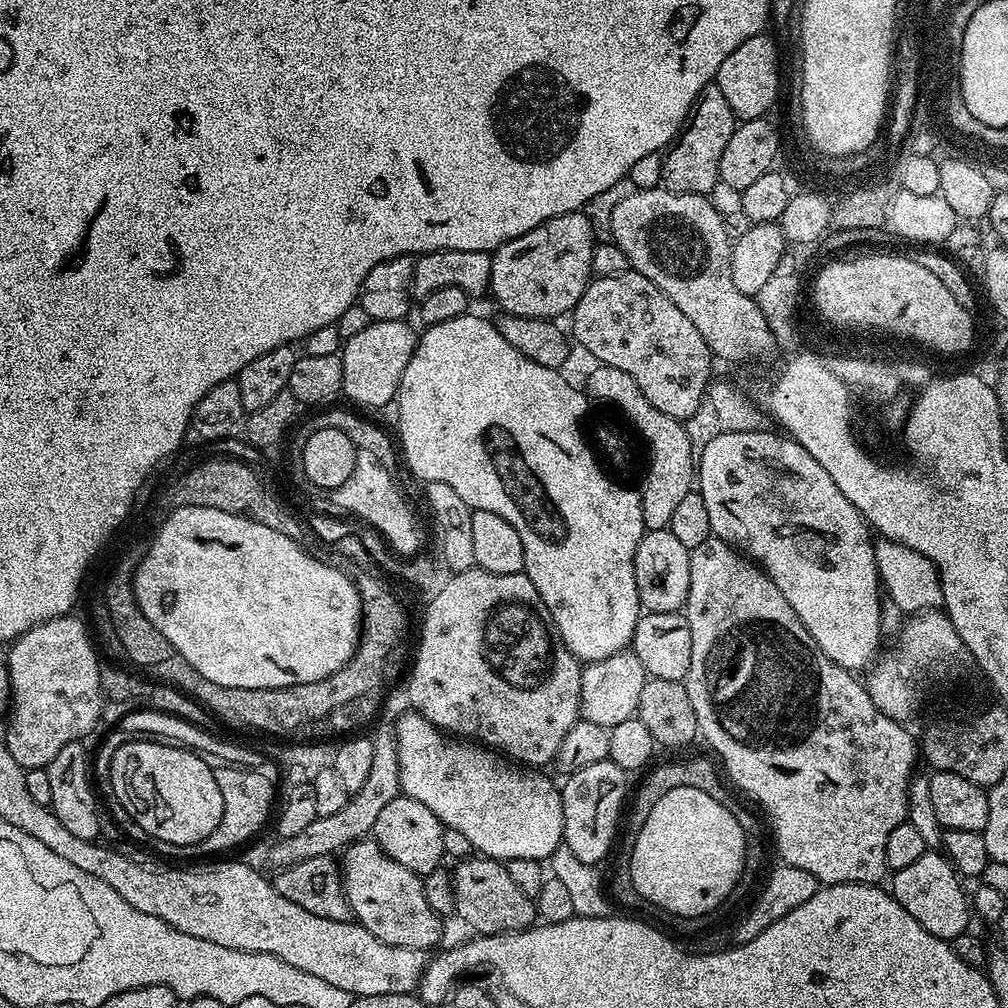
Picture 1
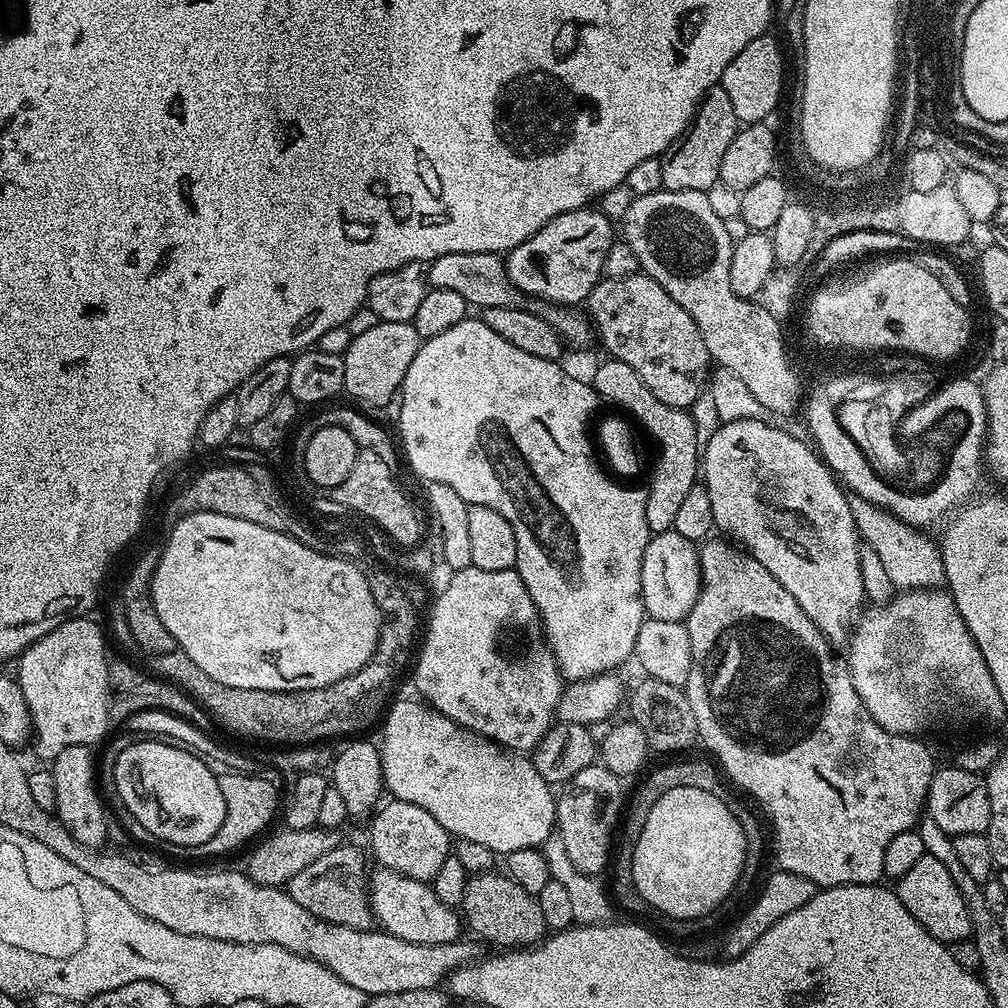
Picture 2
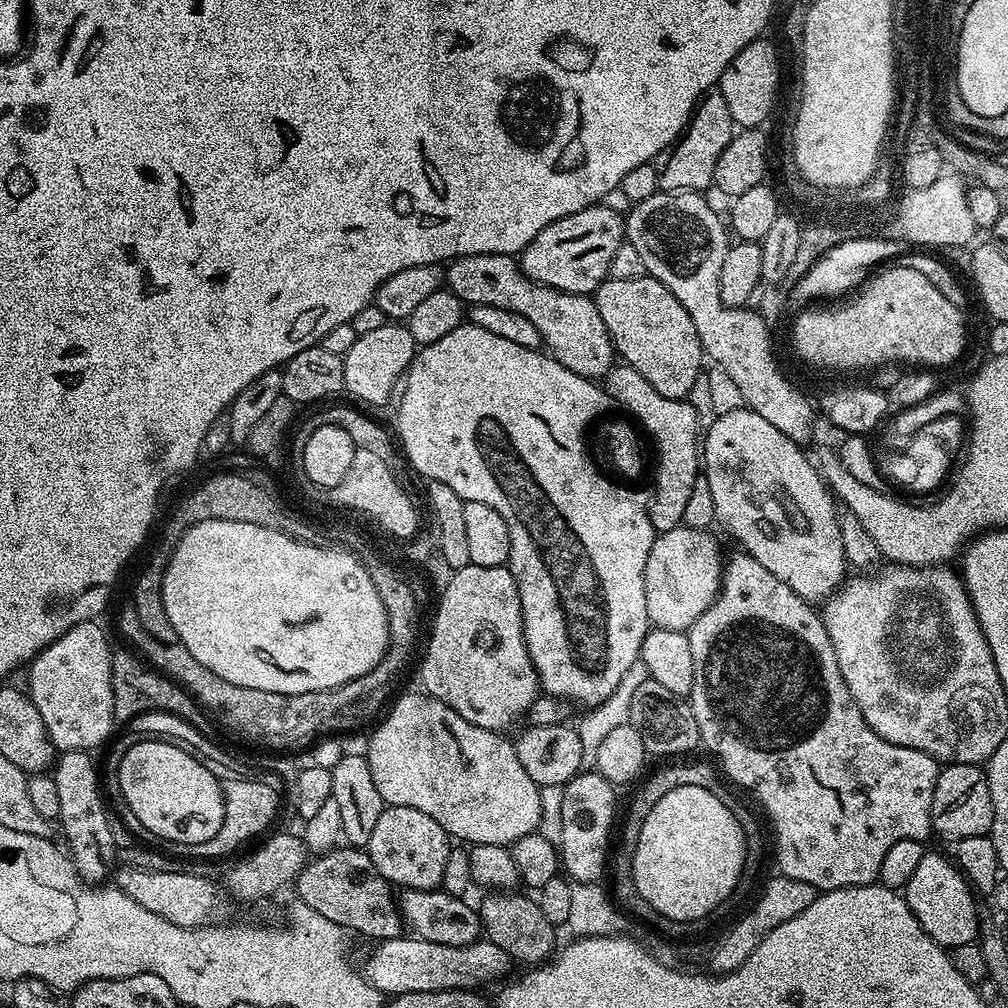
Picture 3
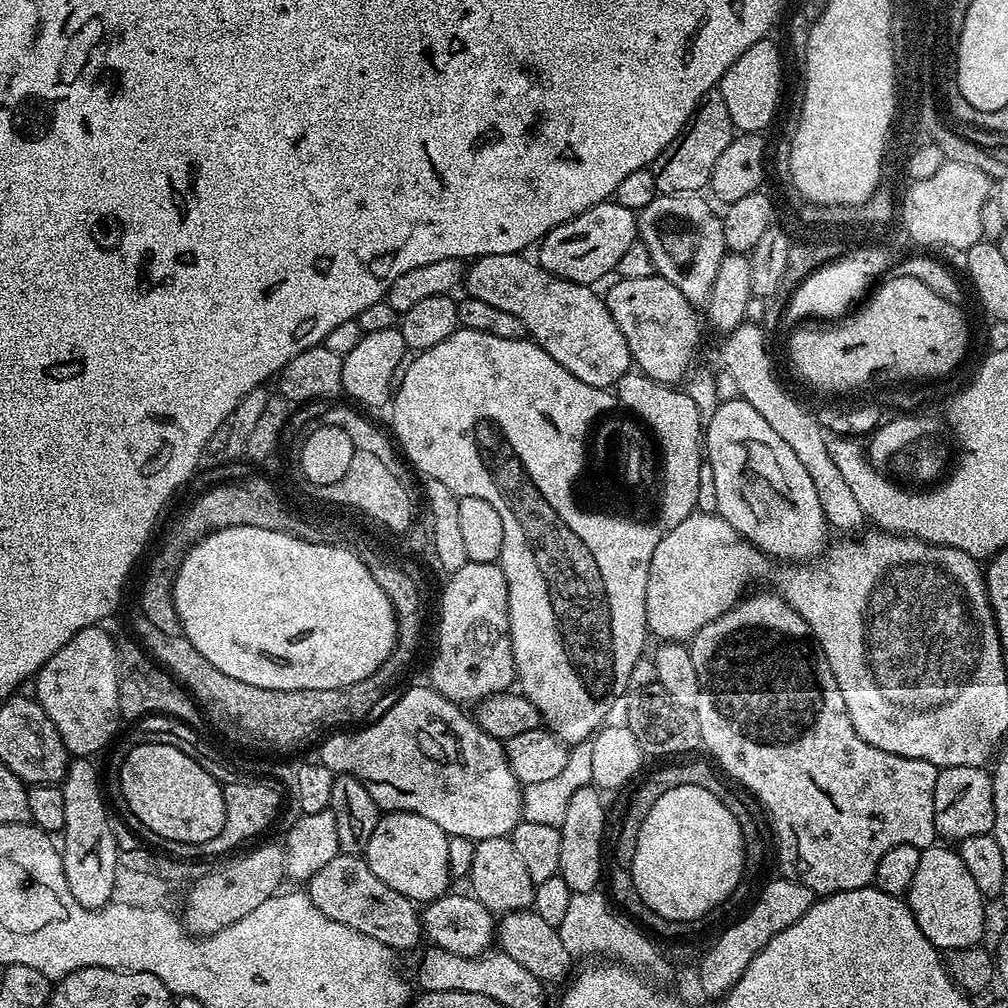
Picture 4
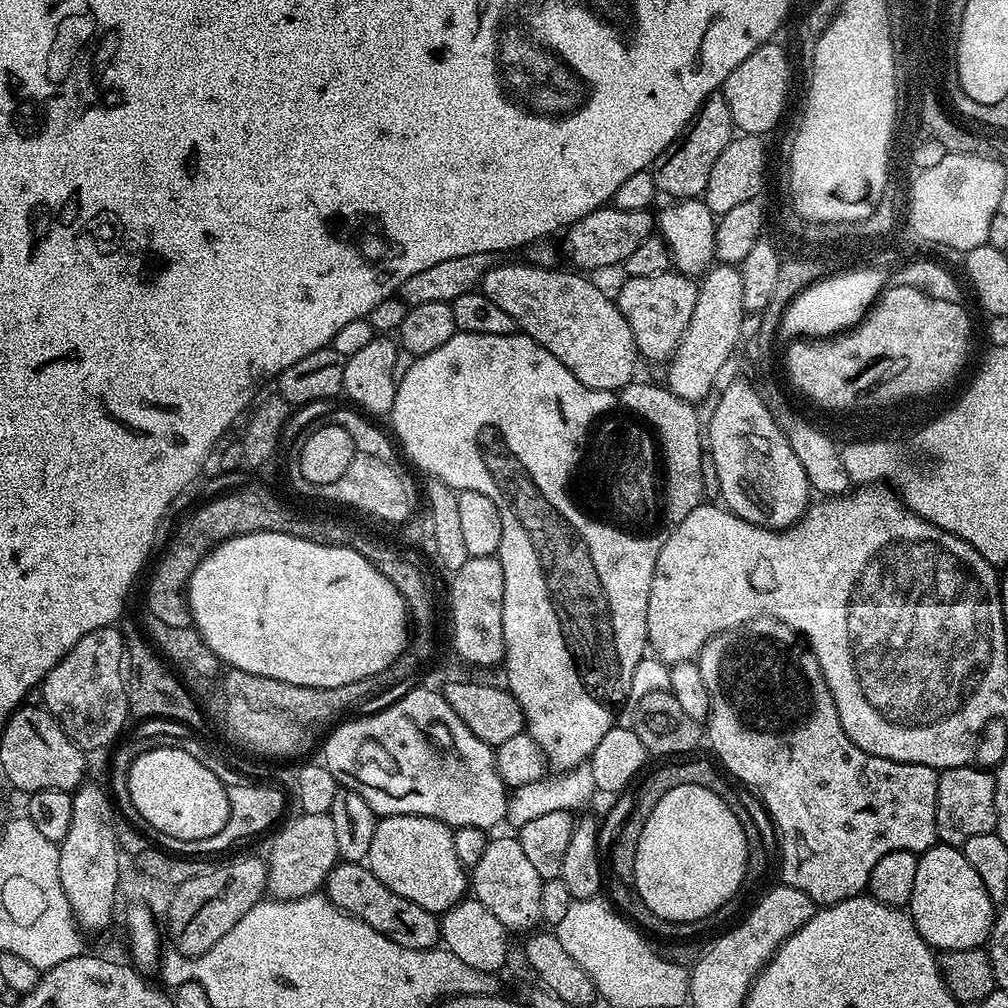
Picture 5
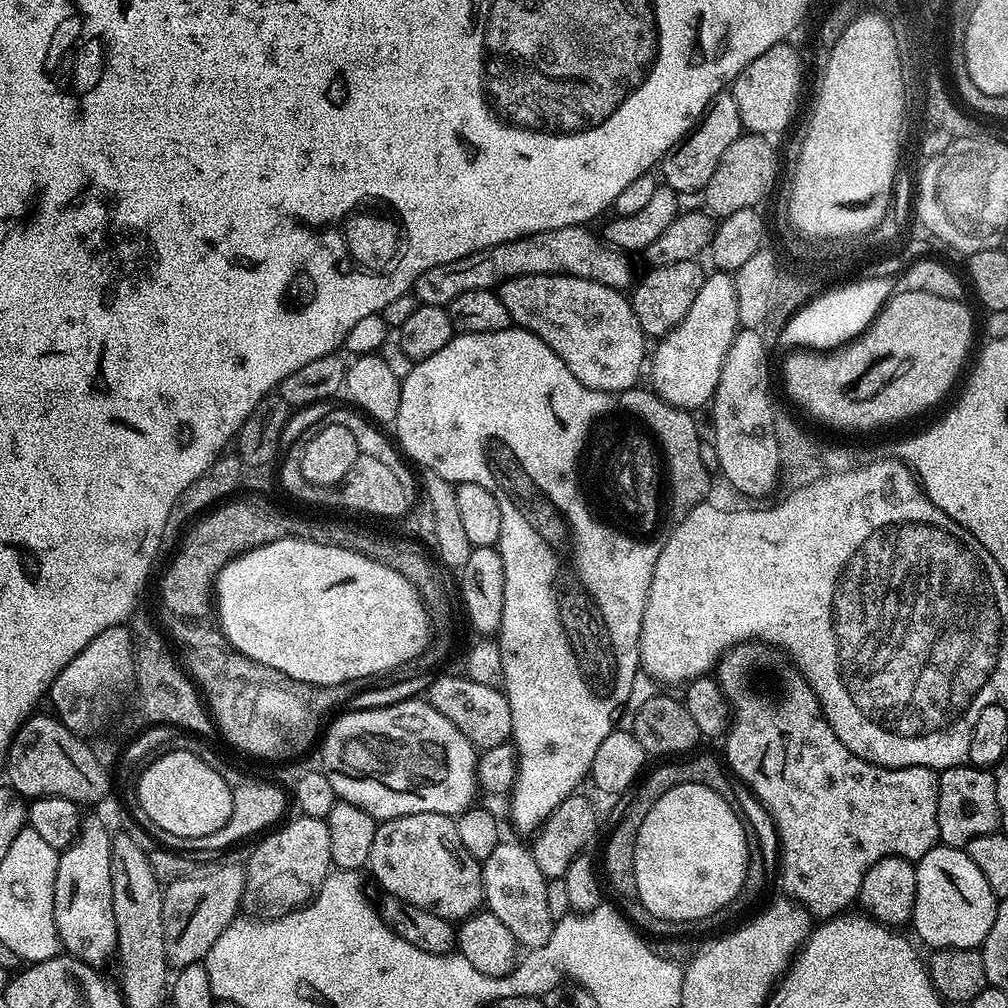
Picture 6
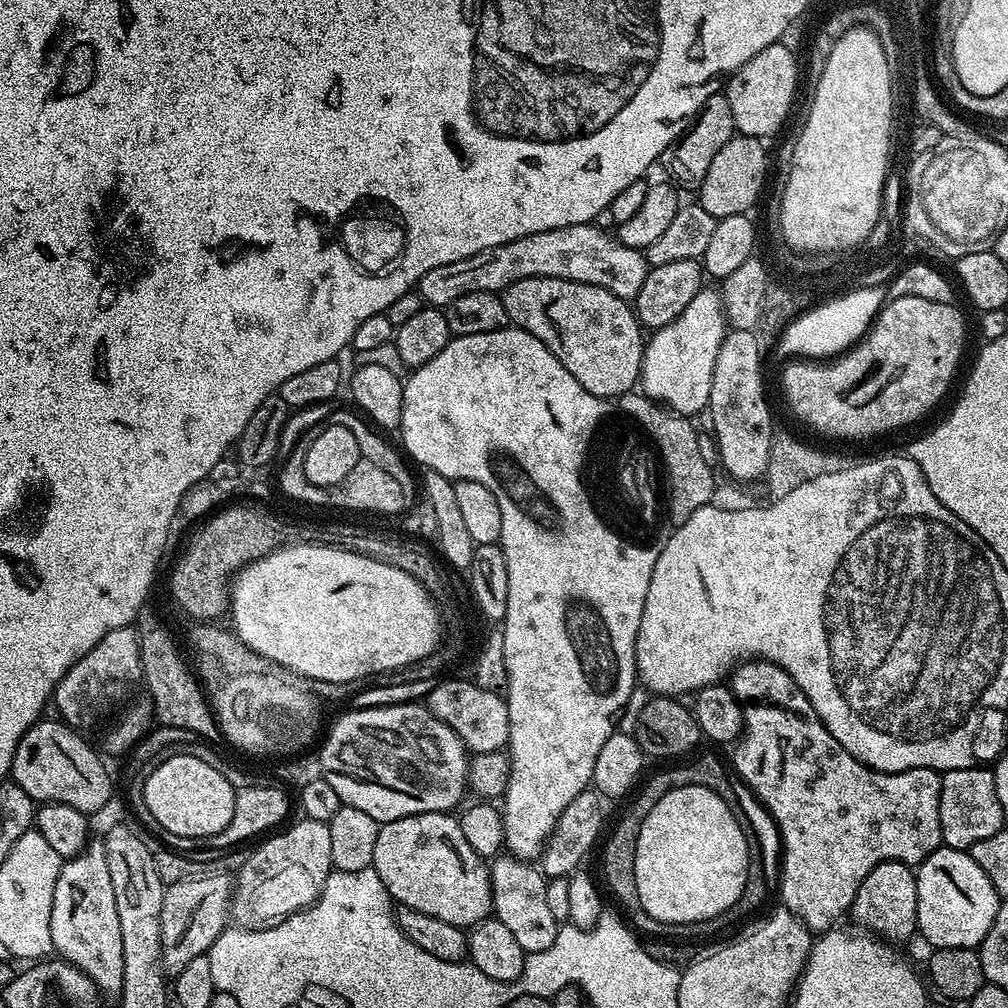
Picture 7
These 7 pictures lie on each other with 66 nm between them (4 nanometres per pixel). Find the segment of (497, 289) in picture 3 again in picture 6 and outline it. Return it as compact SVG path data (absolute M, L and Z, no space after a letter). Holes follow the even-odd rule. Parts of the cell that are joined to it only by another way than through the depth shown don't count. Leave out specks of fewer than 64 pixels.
M530 274L502 281L498 286L498 295L513 325L542 338L542 342L546 342L546 346L550 346L550 350L554 350L554 354L566 362L566 370L570 370L570 374L574 374L582 386L619 394L641 383L640 371L646 368L646 337L632 310L631 299L621 289L577 276Z

